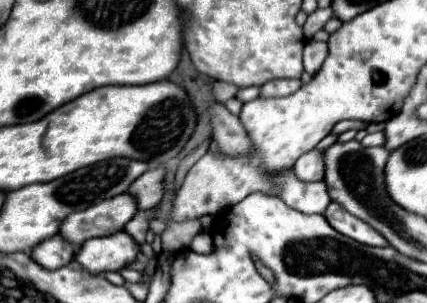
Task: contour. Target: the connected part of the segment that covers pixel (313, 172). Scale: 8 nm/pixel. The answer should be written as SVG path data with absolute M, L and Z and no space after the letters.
M310 150L302 154L296 164L294 172L302 182L318 182L324 178L324 152Z

